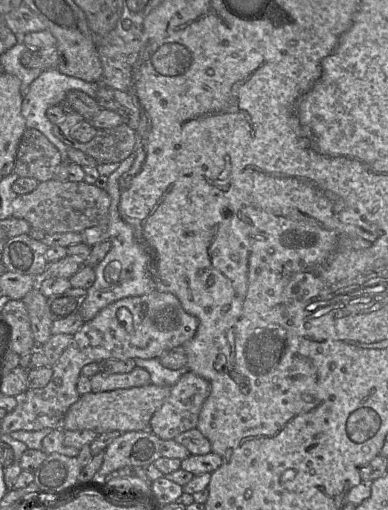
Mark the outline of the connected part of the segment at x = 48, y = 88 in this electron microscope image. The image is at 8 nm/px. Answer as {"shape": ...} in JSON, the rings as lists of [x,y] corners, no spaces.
{"shape":[[[44,69],[41,74],[29,85],[22,97],[21,113],[27,128],[34,128],[42,132],[58,149],[62,160],[68,160],[68,146],[52,133],[53,123],[46,115],[49,107],[58,105],[66,99],[71,90],[79,90],[90,97],[96,97],[97,82],[86,82],[79,78],[65,75],[57,69]]]}

